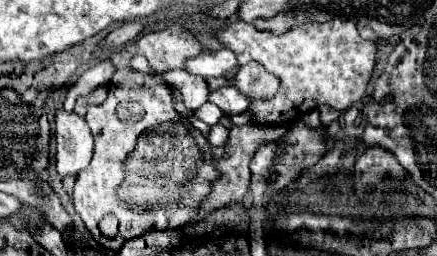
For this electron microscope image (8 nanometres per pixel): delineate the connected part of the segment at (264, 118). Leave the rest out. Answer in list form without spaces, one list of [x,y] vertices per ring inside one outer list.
[[[233,16],[217,30],[217,40],[237,56],[235,70],[225,74],[227,80],[233,80],[237,70],[247,62],[261,62],[267,72],[281,80],[281,88],[273,98],[257,100],[247,108],[251,112],[251,120],[259,126],[293,124],[321,104],[339,112],[347,110],[363,100],[375,64],[375,44],[361,38],[357,26],[349,20],[329,20],[323,24],[309,22],[275,36],[267,30],[255,30],[253,24],[245,24]]]

